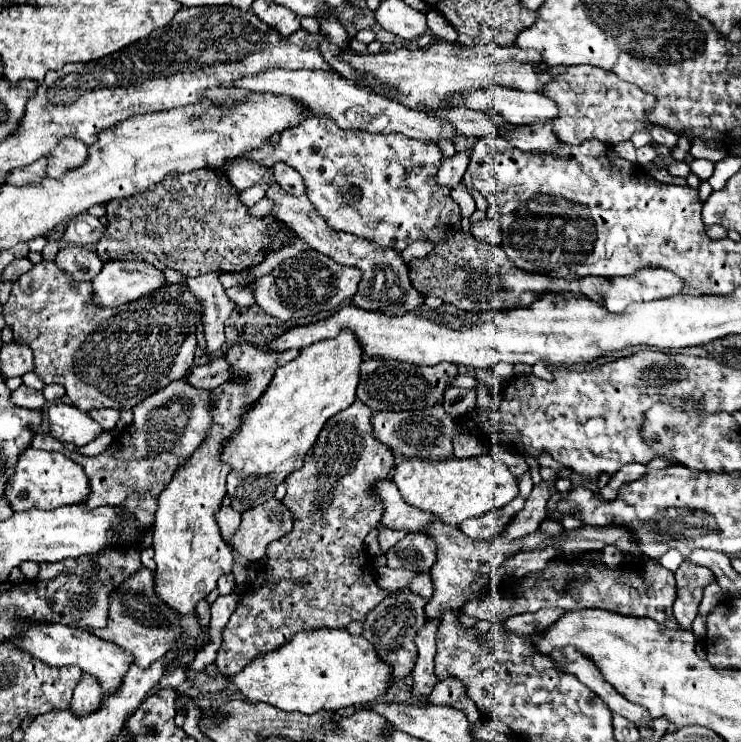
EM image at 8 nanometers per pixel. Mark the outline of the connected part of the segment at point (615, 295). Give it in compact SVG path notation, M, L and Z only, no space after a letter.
M639 269L639 273L627 277L609 277L611 287L603 295L605 307L613 313L623 311L635 301L655 301L661 297L679 295L683 285L679 277L667 269Z

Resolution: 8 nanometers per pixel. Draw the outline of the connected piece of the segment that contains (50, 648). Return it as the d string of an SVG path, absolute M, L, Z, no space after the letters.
M23 623L23 635L13 639L15 645L19 645L25 653L31 657L41 659L43 663L51 667L65 667L65 665L79 665L85 673L91 673L97 677L99 685L103 687L103 693L117 693L119 681L123 679L123 673L127 673L129 665L133 663L131 653L125 649L119 649L111 645L109 641L103 641L87 631L67 627L67 625L49 625L49 623Z

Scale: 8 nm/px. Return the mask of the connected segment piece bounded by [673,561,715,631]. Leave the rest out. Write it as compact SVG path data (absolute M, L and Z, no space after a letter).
M681 563L675 571L677 579L677 599L673 605L675 621L679 621L681 629L691 631L691 623L697 617L699 603L703 599L703 589L715 579L715 575L707 567L699 567L695 563Z

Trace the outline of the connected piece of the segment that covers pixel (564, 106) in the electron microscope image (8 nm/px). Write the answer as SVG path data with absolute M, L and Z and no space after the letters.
M591 65L549 67L555 81L547 85L545 95L559 107L559 117L553 121L553 133L567 145L581 145L585 139L599 139L607 145L627 141L635 131L649 125L645 109L655 105L655 97L643 93L637 85L617 79L611 71Z

